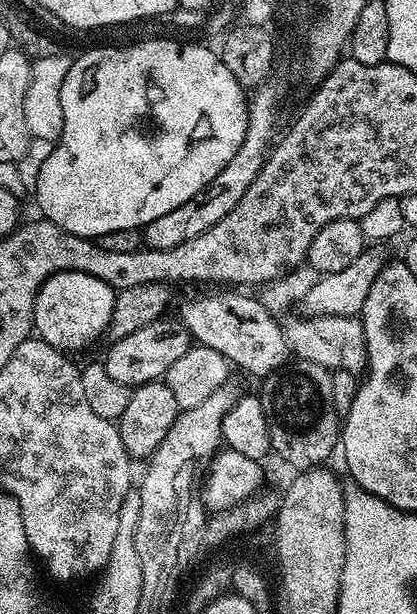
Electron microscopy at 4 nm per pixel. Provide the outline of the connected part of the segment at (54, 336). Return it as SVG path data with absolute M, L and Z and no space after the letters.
M62 271L41 289L35 298L35 322L33 331L59 351L72 353L90 345L94 339L103 339L109 321L113 317L116 292L105 281L80 271Z

